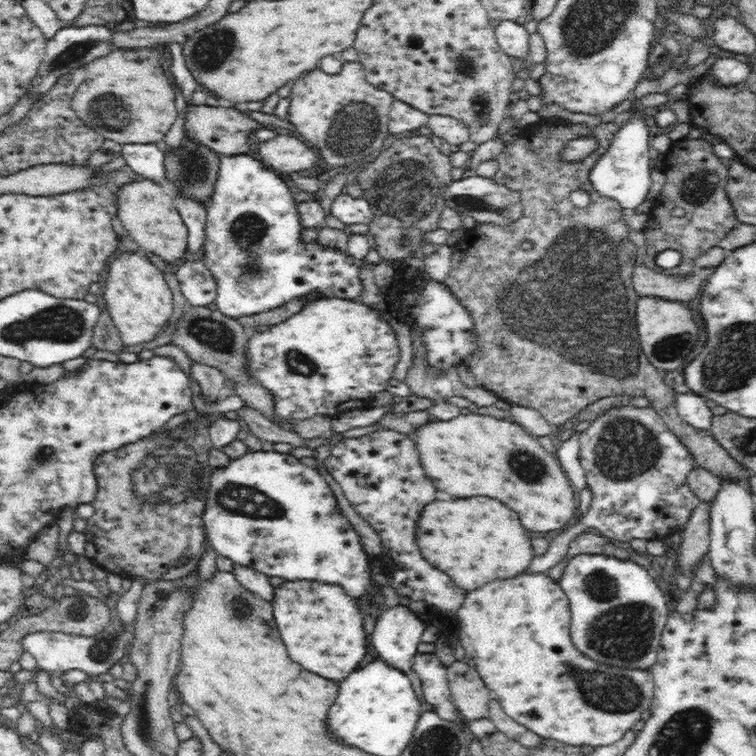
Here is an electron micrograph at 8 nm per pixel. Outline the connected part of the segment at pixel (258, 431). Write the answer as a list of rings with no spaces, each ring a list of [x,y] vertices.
[[[243,405],[231,413],[238,421],[246,422],[254,436],[261,441],[269,440],[271,443],[288,442],[292,446],[303,446],[304,438],[295,432],[282,429],[277,422],[271,421],[267,416],[258,412],[254,407]]]

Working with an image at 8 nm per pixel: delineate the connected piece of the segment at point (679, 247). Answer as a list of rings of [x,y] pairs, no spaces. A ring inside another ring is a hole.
[[[683,138],[672,141],[669,150],[662,158],[660,169],[666,177],[662,191],[653,199],[649,209],[651,225],[641,230],[645,245],[641,249],[639,263],[649,270],[664,272],[654,264],[653,257],[662,250],[677,250],[682,255],[682,262],[675,272],[685,276],[690,273],[696,258],[706,254],[739,224],[731,202],[724,191],[728,182],[727,165],[712,150],[711,143],[699,138]]]

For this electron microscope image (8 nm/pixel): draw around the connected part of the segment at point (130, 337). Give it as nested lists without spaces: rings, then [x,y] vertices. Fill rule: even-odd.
[[[124,252],[116,260],[108,262],[104,280],[105,308],[108,309],[108,314],[112,317],[111,324],[116,326],[124,344],[140,346],[156,340],[158,334],[169,324],[174,310],[172,292],[168,290],[158,268],[138,252]]]

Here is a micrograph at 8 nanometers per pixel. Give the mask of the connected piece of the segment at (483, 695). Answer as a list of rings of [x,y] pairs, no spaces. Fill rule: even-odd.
[[[457,660],[446,667],[451,700],[468,722],[489,716],[491,690],[470,661]]]

